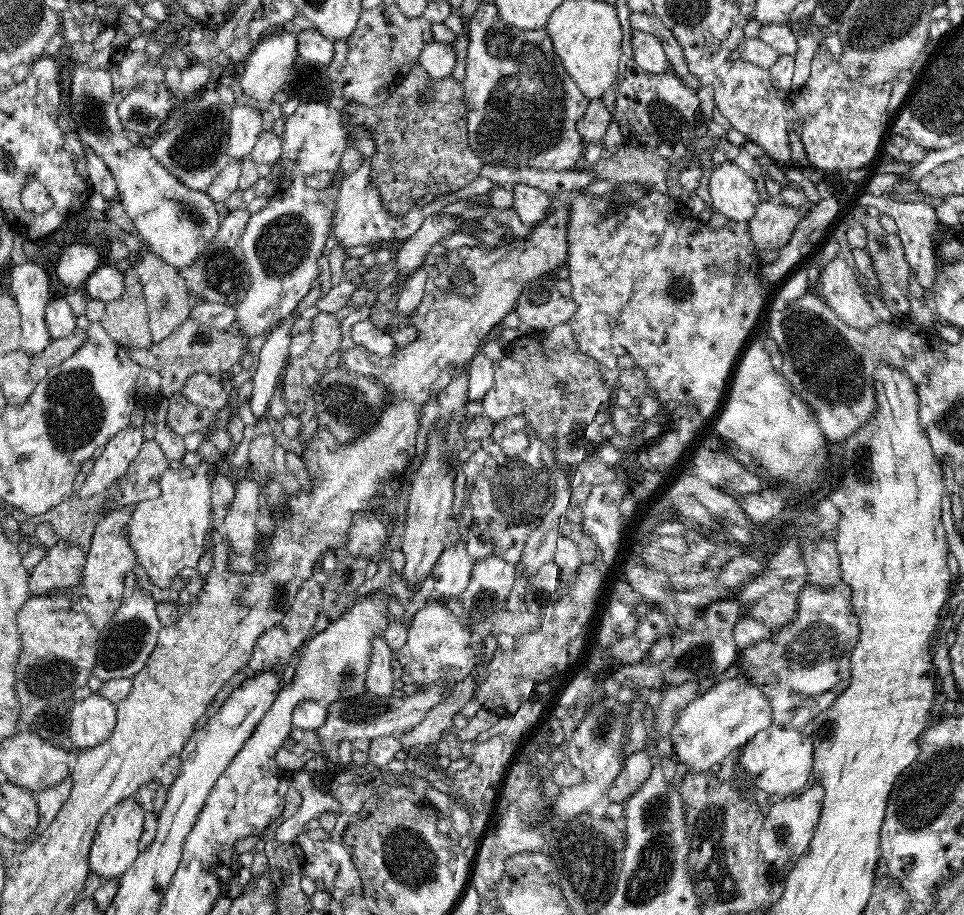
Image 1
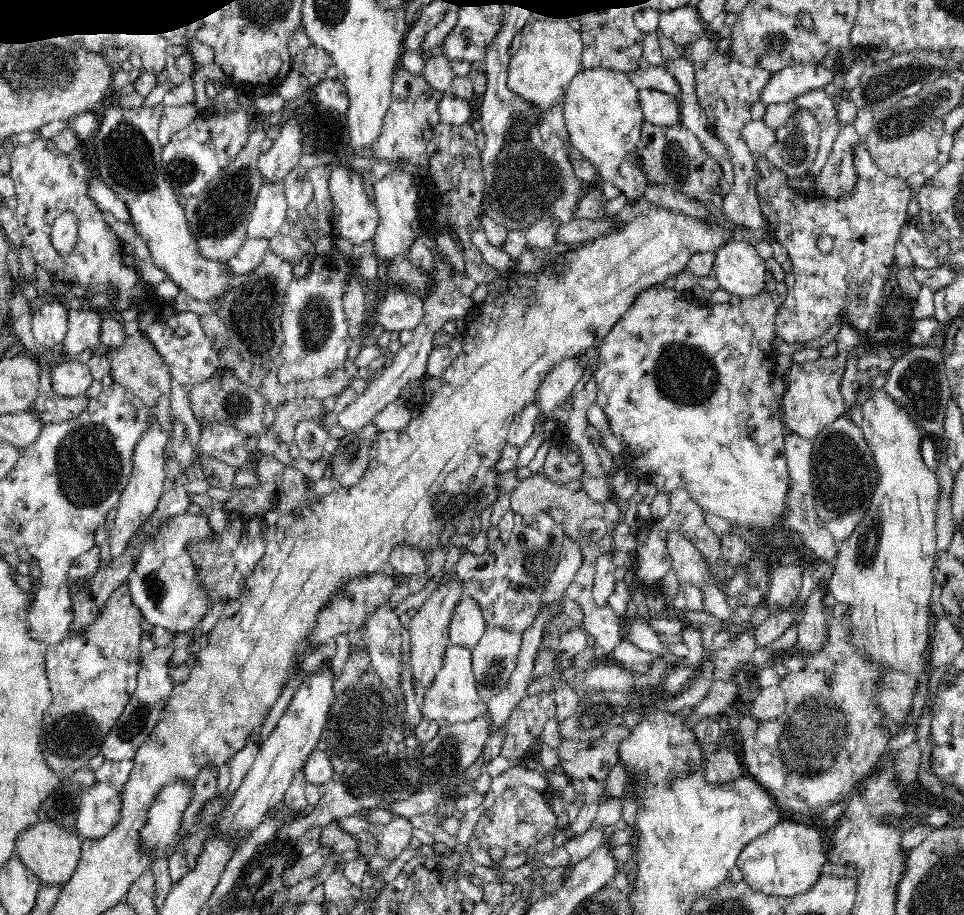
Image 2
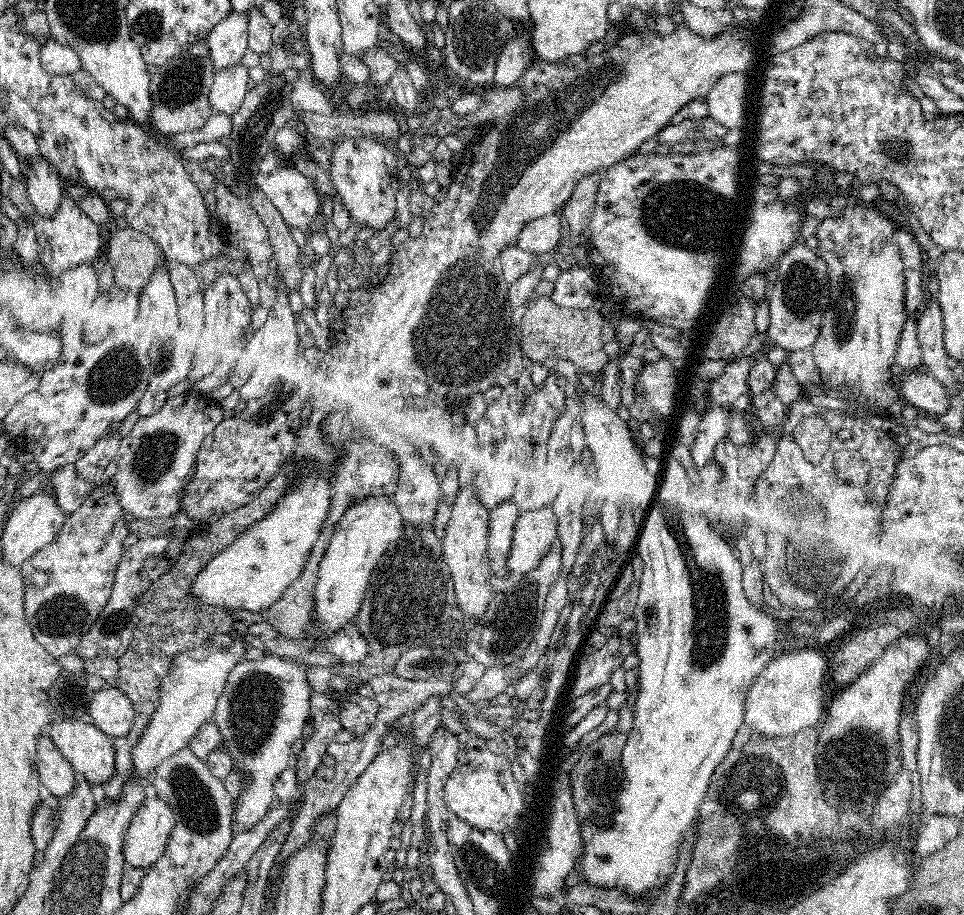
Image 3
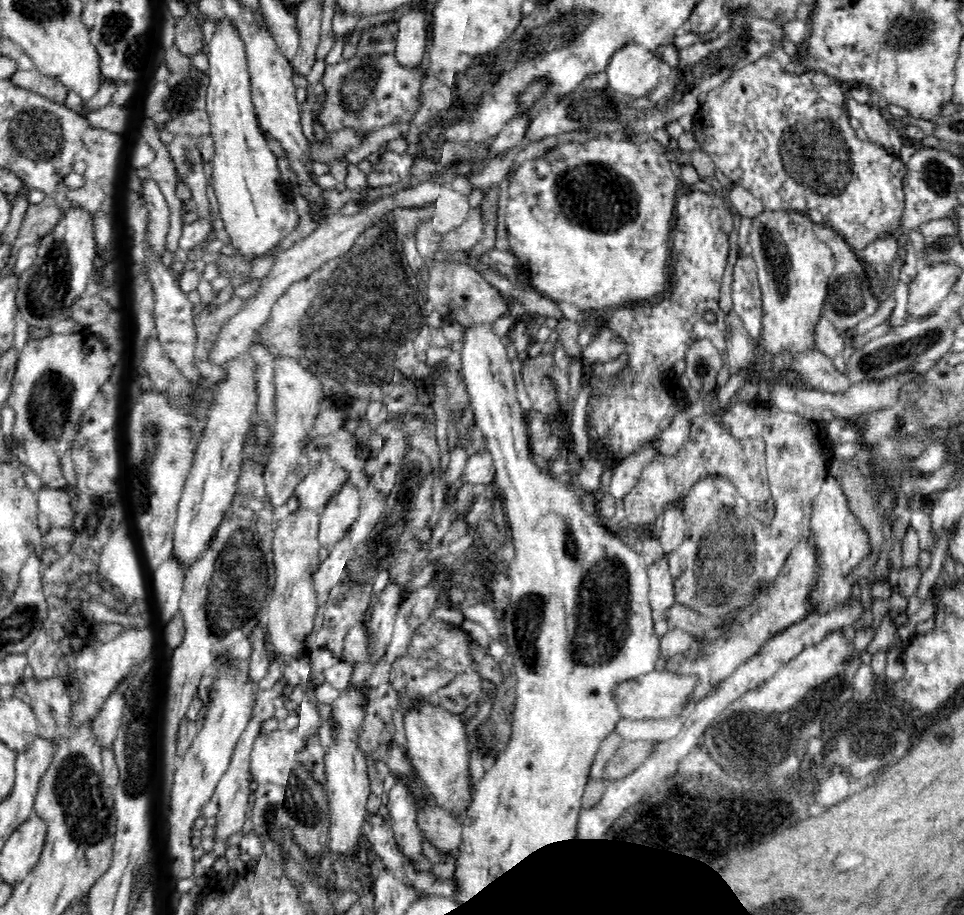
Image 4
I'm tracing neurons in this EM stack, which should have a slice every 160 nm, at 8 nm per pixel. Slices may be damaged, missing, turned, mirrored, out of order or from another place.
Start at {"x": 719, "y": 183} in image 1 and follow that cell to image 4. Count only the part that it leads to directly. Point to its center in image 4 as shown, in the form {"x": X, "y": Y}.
{"x": 634, "y": 72}

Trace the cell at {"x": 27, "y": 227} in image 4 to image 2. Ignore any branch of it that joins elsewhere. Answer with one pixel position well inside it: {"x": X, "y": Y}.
{"x": 138, "y": 366}

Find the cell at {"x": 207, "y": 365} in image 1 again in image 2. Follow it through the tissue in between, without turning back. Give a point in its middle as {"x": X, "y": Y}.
{"x": 223, "y": 400}

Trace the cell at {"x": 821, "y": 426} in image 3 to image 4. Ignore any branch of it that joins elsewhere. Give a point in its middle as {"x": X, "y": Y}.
{"x": 708, "y": 449}

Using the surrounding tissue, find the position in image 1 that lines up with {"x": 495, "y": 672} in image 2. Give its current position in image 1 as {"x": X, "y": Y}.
{"x": 479, "y": 616}

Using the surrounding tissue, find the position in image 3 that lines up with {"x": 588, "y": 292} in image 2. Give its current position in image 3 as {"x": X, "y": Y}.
{"x": 564, "y": 148}

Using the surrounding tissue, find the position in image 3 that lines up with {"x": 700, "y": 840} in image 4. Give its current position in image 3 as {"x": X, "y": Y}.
{"x": 822, "y": 863}

